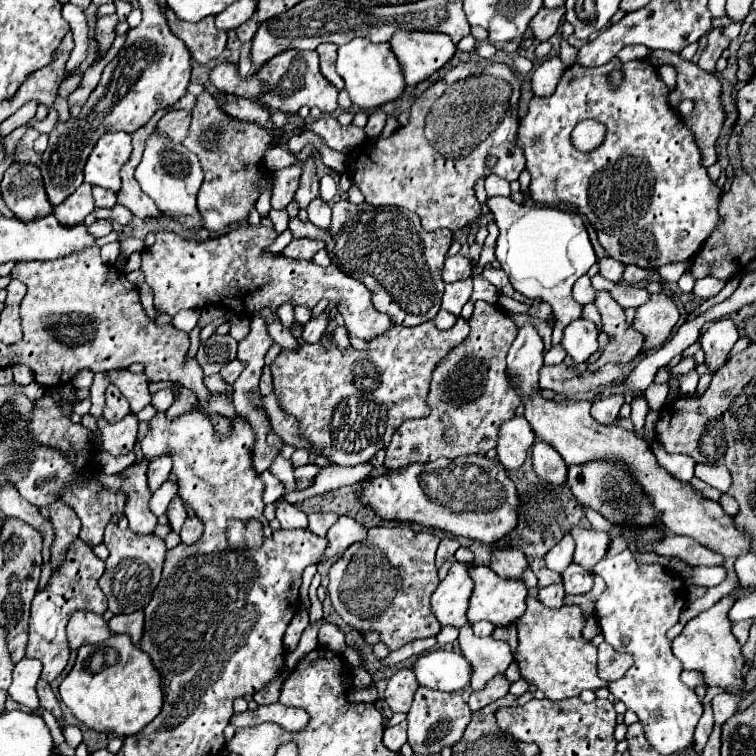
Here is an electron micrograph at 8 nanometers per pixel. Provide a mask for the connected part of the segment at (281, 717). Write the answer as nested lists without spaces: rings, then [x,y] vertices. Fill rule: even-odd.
[[[279,702],[272,705],[262,705],[254,711],[244,711],[244,713],[234,713],[230,719],[230,725],[238,727],[252,727],[252,725],[260,725],[264,721],[276,723],[282,729],[294,733],[294,731],[302,731],[302,727],[306,727],[309,722],[309,715],[300,708],[285,707]]]

